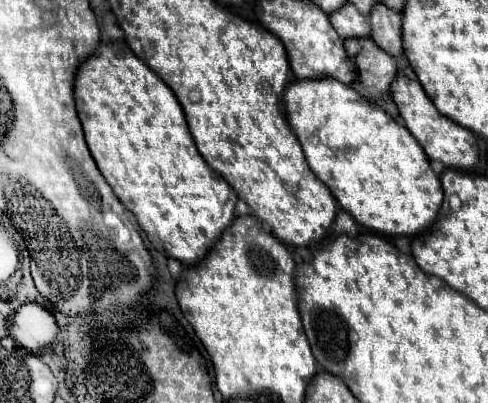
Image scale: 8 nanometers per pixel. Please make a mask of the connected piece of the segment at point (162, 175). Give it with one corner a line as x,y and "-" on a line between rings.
100,43
94,55
78,67
74,79
74,101
82,127
86,125
84,137
88,149
92,157
98,159
100,173
124,207
134,213
152,247
184,265
198,263
236,217
234,205
238,197
222,175
218,175
198,153
184,111
170,87
166,87
166,83
162,83
144,61
132,55
126,43

